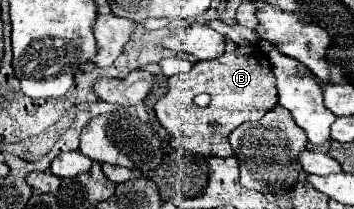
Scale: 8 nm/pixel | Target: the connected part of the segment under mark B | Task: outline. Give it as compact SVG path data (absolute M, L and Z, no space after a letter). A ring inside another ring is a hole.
M227 40L225 52L219 58L199 60L197 64L193 64L193 68L189 72L167 78L167 92L155 102L153 108L155 108L155 114L161 122L161 126L167 128L171 136L171 147L183 148L183 150L189 150L193 154L203 154L203 156L221 156L221 158L231 156L233 150L229 146L227 136L243 122L259 120L277 106L277 88L273 86L273 74L269 74L269 66L261 66L259 60L261 60L261 54L259 54L257 44L239 46L233 40ZM199 92L211 94L211 104L207 108L199 108L193 104L193 96L197 96Z

